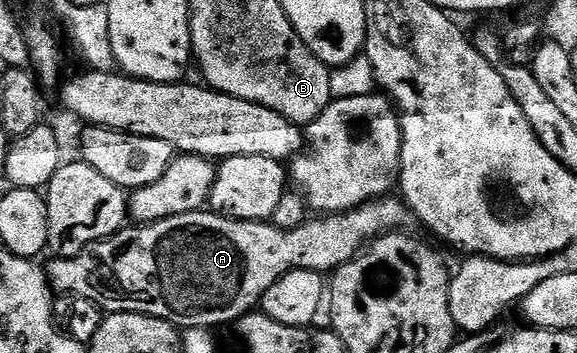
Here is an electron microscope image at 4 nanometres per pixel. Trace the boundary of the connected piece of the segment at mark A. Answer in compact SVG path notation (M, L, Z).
M395 195L366 201L348 213L316 216L296 229L278 229L265 221L238 221L210 211L182 213L148 225L124 227L103 241L86 245L77 255L51 259L45 265L47 282L56 294L81 295L81 299L89 299L104 314L153 315L179 326L183 331L193 328L211 331L215 329L214 325L238 322L240 317L252 312L262 302L265 291L269 291L269 287L273 287L273 283L289 271L304 269L330 274L338 265L355 257L368 241L392 229L402 230L410 221L413 221L413 214L406 201Z

